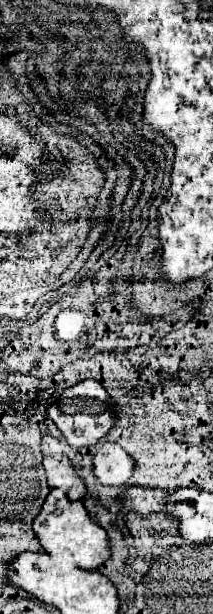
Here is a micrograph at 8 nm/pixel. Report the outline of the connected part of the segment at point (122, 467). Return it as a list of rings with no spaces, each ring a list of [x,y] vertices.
[[[102,443],[92,463],[94,463],[94,475],[100,479],[102,485],[122,487],[126,485],[134,469],[132,457],[116,443]]]

